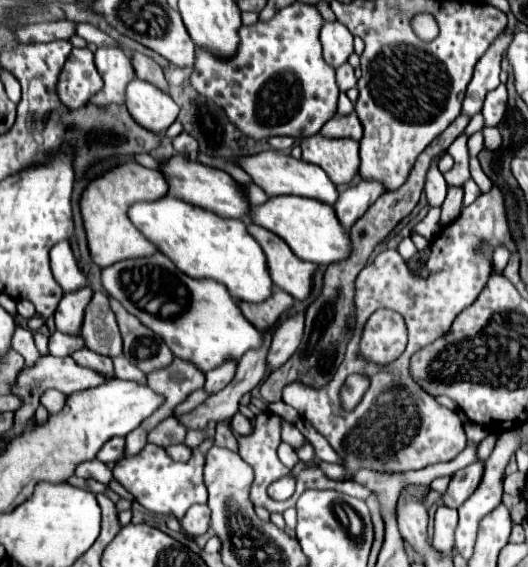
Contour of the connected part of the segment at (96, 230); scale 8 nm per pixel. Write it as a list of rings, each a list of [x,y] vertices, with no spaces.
[[[136,161],[120,163],[118,167],[108,169],[106,173],[94,177],[80,197],[80,213],[86,229],[90,259],[100,265],[112,265],[116,261],[132,259],[132,257],[146,257],[156,253],[156,247],[148,243],[148,239],[128,221],[128,207],[136,201],[156,201],[168,193],[168,183],[164,181],[162,173],[156,169],[146,169]]]

